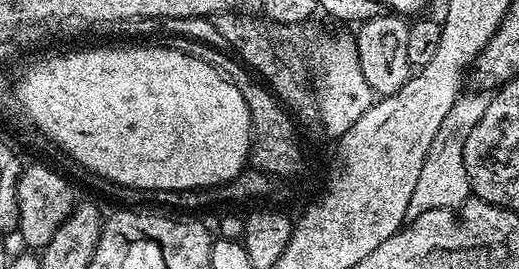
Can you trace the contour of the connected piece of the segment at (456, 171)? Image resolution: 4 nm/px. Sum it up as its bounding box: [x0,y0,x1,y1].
[407,91,491,221]

